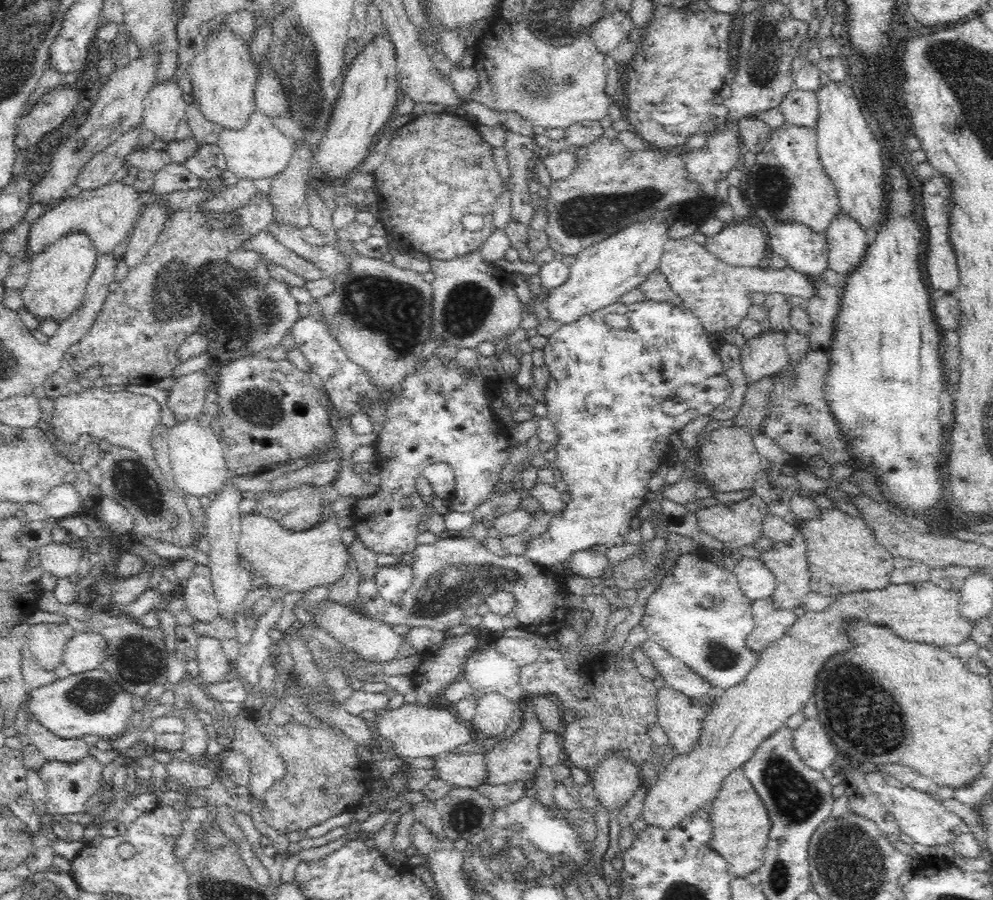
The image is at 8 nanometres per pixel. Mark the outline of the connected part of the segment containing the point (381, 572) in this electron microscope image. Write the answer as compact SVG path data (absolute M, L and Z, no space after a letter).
M400 562L398 565L379 567L374 579L378 594L386 602L398 606L413 581L413 570Z

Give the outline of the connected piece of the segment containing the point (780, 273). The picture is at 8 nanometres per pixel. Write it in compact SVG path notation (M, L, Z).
M690 237L668 239L657 270L668 280L671 289L682 299L683 305L698 317L705 331L721 332L726 327L735 327L747 316L751 304L748 294L751 292L784 293L804 300L816 292L815 286L807 276L790 268L772 270L772 268L734 268L716 258L705 246L694 242Z

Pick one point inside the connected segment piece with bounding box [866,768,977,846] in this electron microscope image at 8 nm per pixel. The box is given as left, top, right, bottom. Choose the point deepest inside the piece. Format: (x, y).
(926, 821)

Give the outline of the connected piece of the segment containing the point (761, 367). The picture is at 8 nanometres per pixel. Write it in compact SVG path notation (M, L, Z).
M764 331L760 336L751 338L741 348L741 368L749 384L765 376L776 376L789 362L785 347L787 333Z

